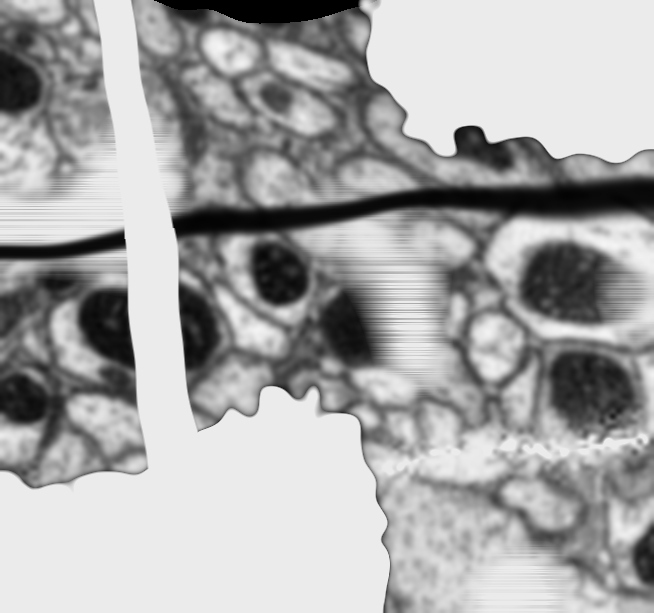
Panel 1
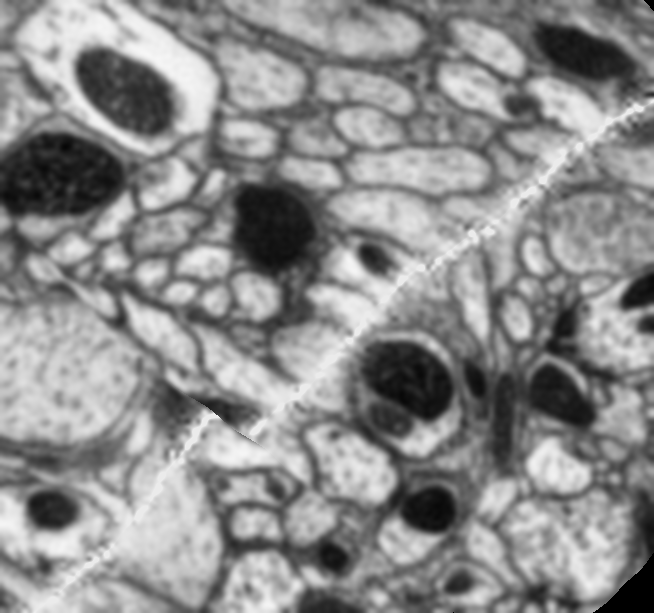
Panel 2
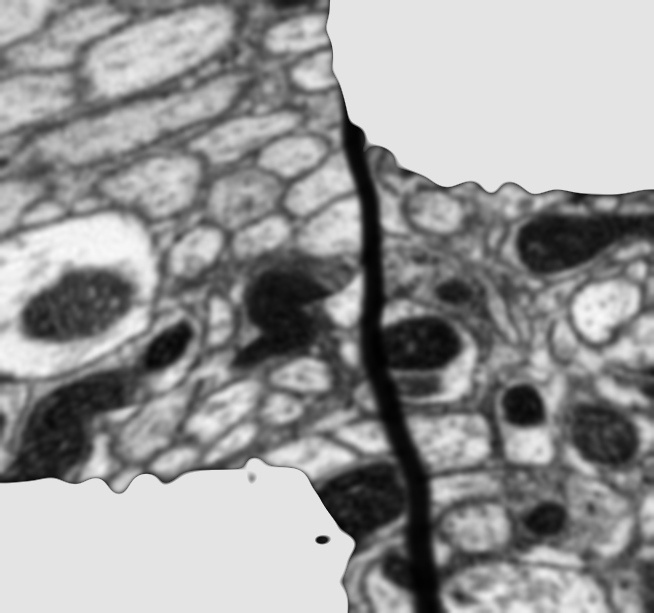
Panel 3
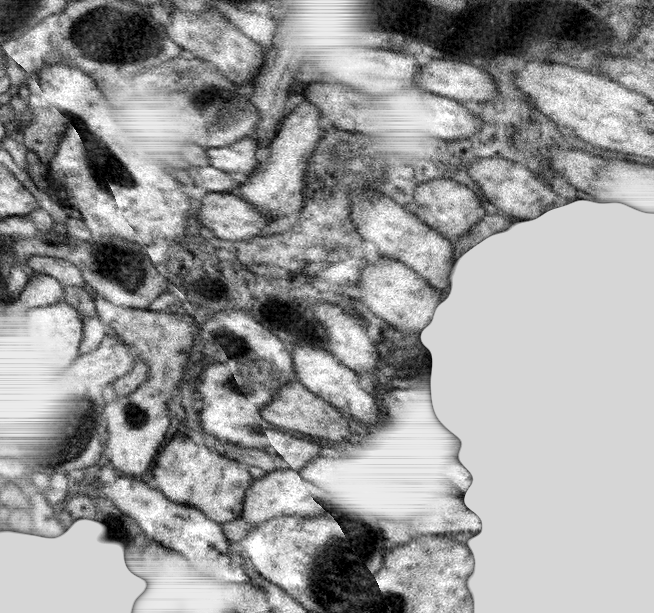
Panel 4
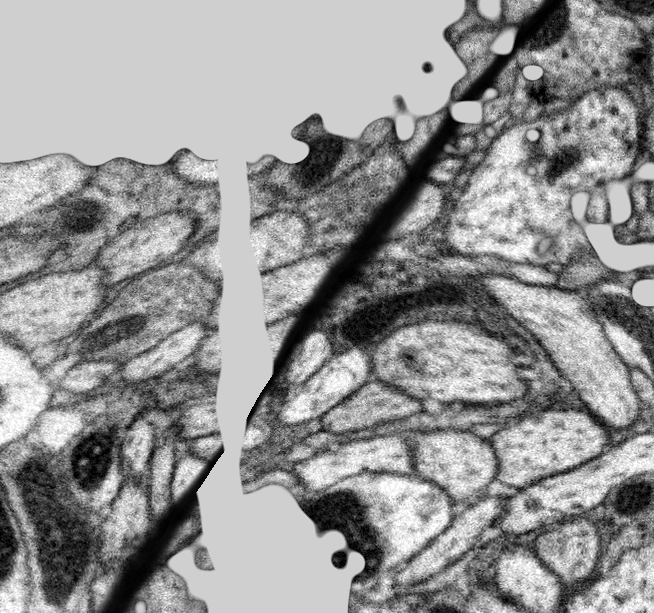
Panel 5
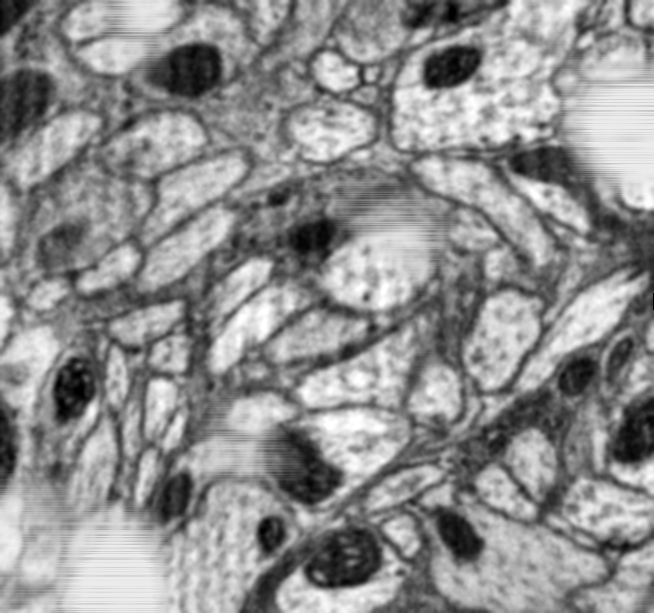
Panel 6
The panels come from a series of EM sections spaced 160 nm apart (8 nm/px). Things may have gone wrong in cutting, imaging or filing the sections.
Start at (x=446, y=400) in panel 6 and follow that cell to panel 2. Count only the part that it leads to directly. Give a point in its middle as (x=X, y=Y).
(x=233, y=372)

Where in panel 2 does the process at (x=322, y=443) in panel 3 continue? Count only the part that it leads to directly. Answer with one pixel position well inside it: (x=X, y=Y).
(x=158, y=328)

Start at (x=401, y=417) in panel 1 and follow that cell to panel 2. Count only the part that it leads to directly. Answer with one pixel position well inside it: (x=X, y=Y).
(x=172, y=294)

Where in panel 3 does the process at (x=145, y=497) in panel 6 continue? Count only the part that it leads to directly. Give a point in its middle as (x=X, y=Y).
(x=178, y=461)

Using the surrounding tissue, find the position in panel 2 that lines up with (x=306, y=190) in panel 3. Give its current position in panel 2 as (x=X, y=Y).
(x=347, y=159)

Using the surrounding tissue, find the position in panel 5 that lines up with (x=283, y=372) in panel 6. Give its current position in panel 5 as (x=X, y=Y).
(x=326, y=449)

